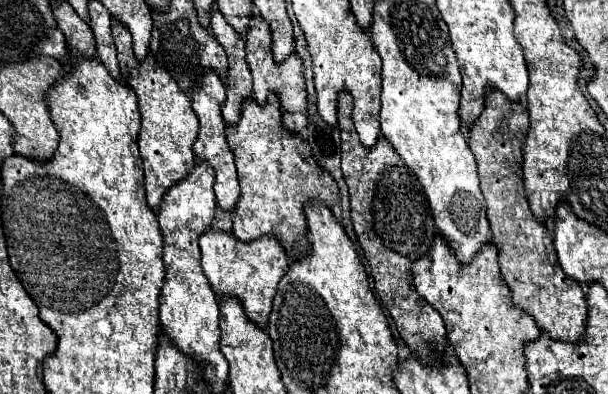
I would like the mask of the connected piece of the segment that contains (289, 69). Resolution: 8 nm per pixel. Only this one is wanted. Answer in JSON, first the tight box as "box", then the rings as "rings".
{"box":[246,16,306,134],"rings":[[[254,16],[248,28],[248,38],[246,38],[246,62],[252,70],[252,78],[254,78],[254,100],[264,106],[268,100],[268,94],[276,94],[282,106],[282,126],[292,132],[292,134],[300,134],[306,124],[306,86],[304,86],[304,72],[302,72],[302,62],[296,54],[292,54],[288,60],[284,60],[282,64],[276,64],[272,60],[272,36],[270,36],[270,28],[266,26],[266,22],[260,16]]]}

